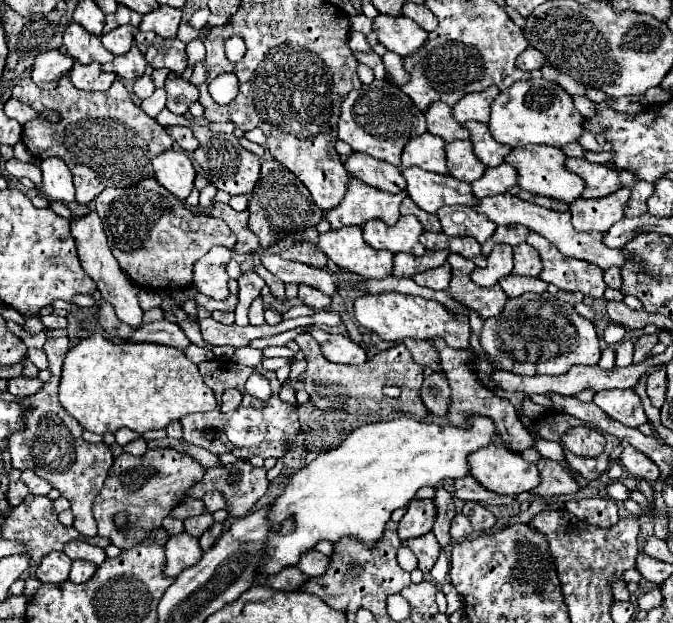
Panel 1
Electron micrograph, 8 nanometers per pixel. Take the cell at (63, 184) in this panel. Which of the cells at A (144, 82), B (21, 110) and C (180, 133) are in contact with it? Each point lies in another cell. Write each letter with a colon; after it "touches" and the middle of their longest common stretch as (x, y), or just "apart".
A: apart
B: apart
C: apart

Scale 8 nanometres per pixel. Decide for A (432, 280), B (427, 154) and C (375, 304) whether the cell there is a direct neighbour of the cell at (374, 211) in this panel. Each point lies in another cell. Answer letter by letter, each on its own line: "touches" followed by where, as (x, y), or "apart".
A: apart
B: apart
C: apart

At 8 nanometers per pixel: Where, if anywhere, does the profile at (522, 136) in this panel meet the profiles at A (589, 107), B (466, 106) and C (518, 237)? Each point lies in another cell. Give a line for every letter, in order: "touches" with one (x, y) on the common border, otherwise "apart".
A: touches (577, 109)
B: touches (491, 106)
C: apart

